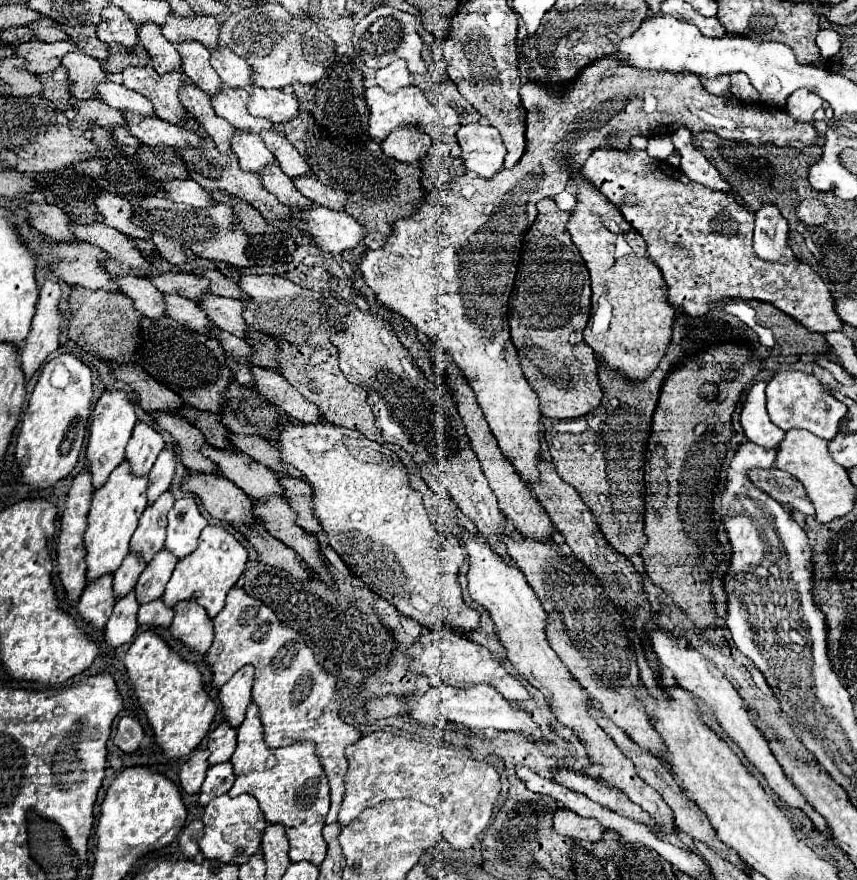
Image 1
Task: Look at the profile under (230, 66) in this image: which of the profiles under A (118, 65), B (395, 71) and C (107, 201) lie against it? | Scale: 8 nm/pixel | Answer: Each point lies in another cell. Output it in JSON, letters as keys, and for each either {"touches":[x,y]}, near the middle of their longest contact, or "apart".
{"A":"apart","B":"apart","C":"apart"}

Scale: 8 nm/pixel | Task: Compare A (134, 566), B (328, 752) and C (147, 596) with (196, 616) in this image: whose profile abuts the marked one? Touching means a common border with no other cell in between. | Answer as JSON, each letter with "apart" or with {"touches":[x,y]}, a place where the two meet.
{"A":"apart","B":{"touches":[213,636]},"C":"apart"}

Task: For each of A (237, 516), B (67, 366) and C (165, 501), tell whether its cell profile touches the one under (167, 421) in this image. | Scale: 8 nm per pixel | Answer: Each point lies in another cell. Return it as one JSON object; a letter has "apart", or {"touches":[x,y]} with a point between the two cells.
{"A":{"touches":[204,472]},"B":"apart","C":"apart"}

